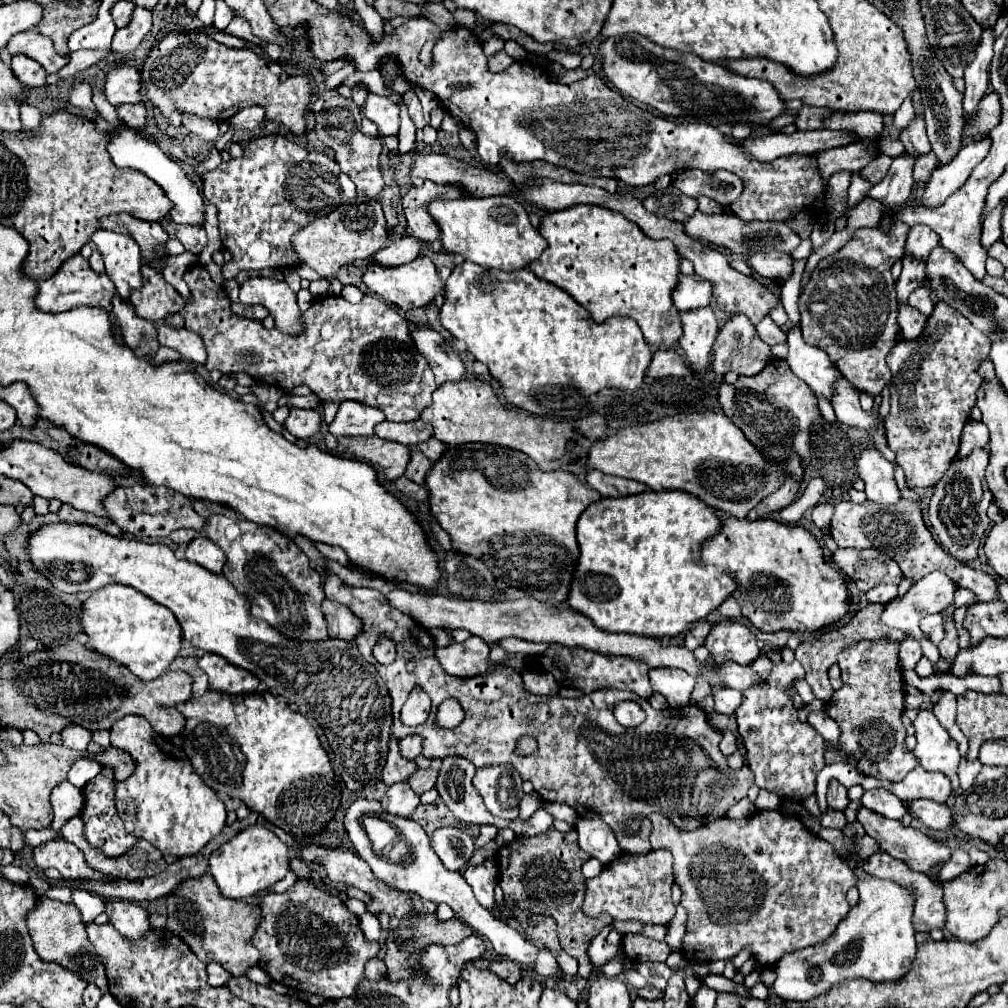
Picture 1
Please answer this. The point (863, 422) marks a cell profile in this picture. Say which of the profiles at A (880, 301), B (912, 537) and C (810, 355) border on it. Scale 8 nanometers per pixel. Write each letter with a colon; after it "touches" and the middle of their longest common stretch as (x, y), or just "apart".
A: touches (849, 382)
B: apart
C: touches (834, 387)

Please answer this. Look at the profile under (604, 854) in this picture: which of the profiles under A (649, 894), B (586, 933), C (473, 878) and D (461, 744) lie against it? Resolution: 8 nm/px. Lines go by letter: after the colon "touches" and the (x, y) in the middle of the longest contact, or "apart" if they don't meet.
A: touches (614, 857)
B: touches (579, 845)
C: apart
D: touches (607, 825)

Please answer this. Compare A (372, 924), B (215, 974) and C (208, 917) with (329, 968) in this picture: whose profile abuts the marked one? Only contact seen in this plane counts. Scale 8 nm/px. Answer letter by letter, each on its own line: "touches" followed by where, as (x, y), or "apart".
A: touches (364, 933)
B: apart
C: touches (255, 932)

